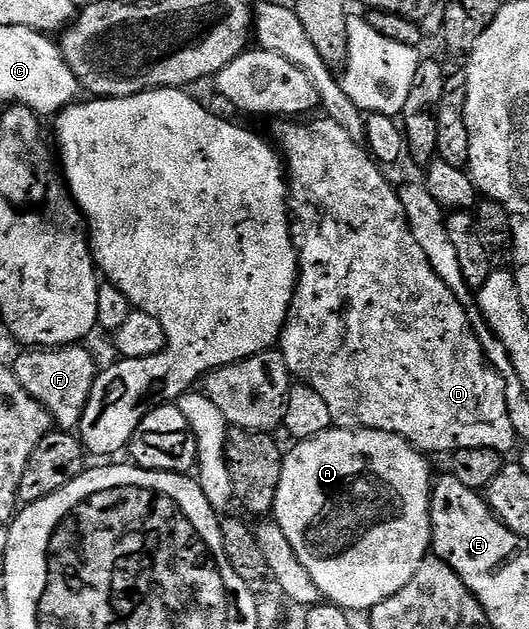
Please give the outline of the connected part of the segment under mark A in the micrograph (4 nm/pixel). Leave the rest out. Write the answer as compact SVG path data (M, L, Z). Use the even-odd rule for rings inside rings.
M336 427L323 431L306 441L298 441L292 446L294 449L284 454L285 462L283 471L279 479L279 491L273 504L272 516L277 522L277 526L287 535L287 543L299 555L299 563L307 567L307 575L315 579L315 587L319 587L322 598L326 602L339 606L346 611L353 609L362 609L368 611L373 609L383 599L391 599L395 591L403 591L407 583L411 583L411 575L419 571L419 563L430 556L431 542L433 539L433 528L431 527L431 498L433 498L433 483L435 473L429 470L430 458L422 453L420 449L415 448L410 441L394 433L384 433L378 429L338 429Z

